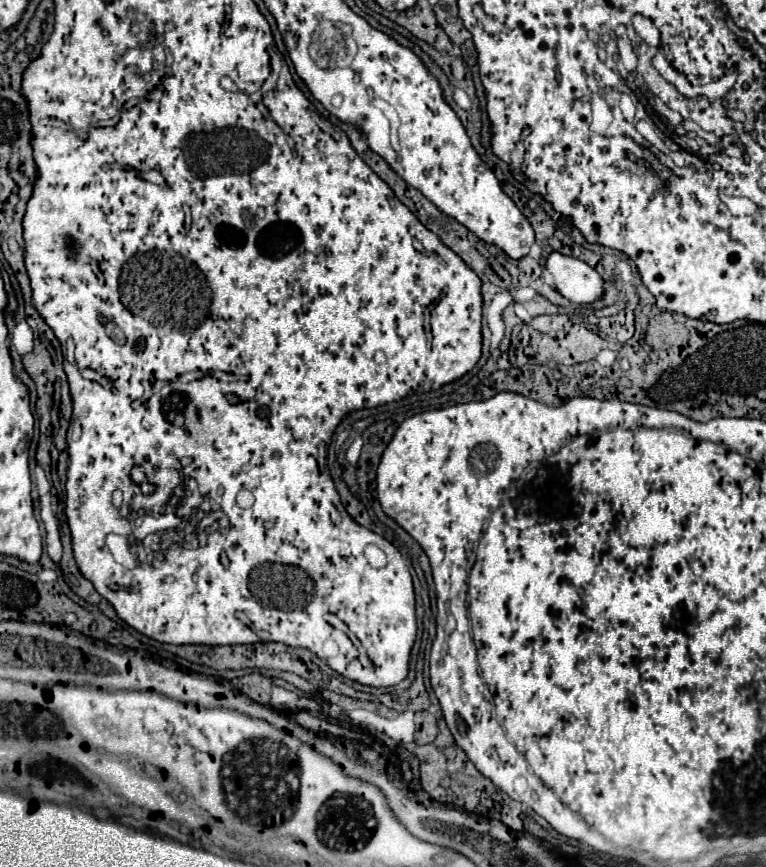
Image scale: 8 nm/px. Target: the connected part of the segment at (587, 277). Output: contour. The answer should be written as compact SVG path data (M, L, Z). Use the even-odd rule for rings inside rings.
M550 253L546 257L546 269L550 271L556 289L572 303L592 303L602 293L600 275L586 263L566 257L562 253Z

